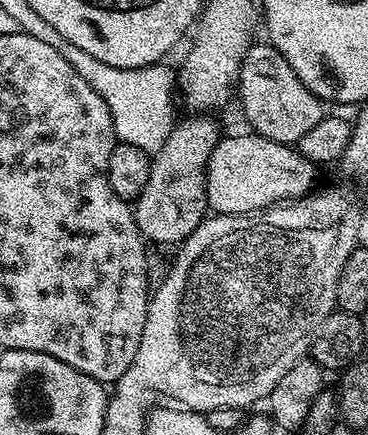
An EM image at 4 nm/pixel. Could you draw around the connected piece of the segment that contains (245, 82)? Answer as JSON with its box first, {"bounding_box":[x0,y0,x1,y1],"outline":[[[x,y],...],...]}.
{"bounding_box":[235,43,327,146],"outline":[[[268,43],[250,45],[237,76],[235,93],[239,101],[241,97],[241,109],[249,120],[248,128],[257,136],[275,143],[296,146],[297,141],[327,115],[326,102],[303,87],[299,75],[291,71],[291,63],[287,63],[275,46]]]}

